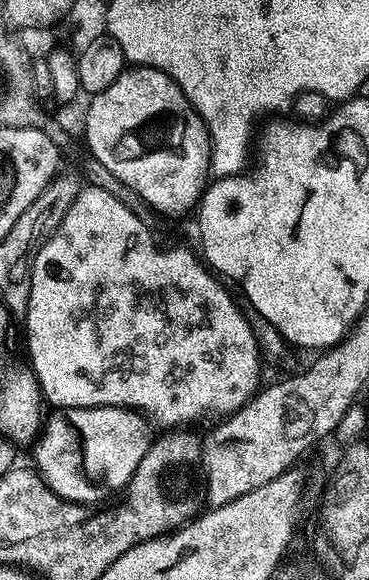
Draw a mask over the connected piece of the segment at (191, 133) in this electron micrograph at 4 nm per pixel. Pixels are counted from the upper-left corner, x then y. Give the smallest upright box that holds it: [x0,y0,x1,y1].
[86,65,212,216]

